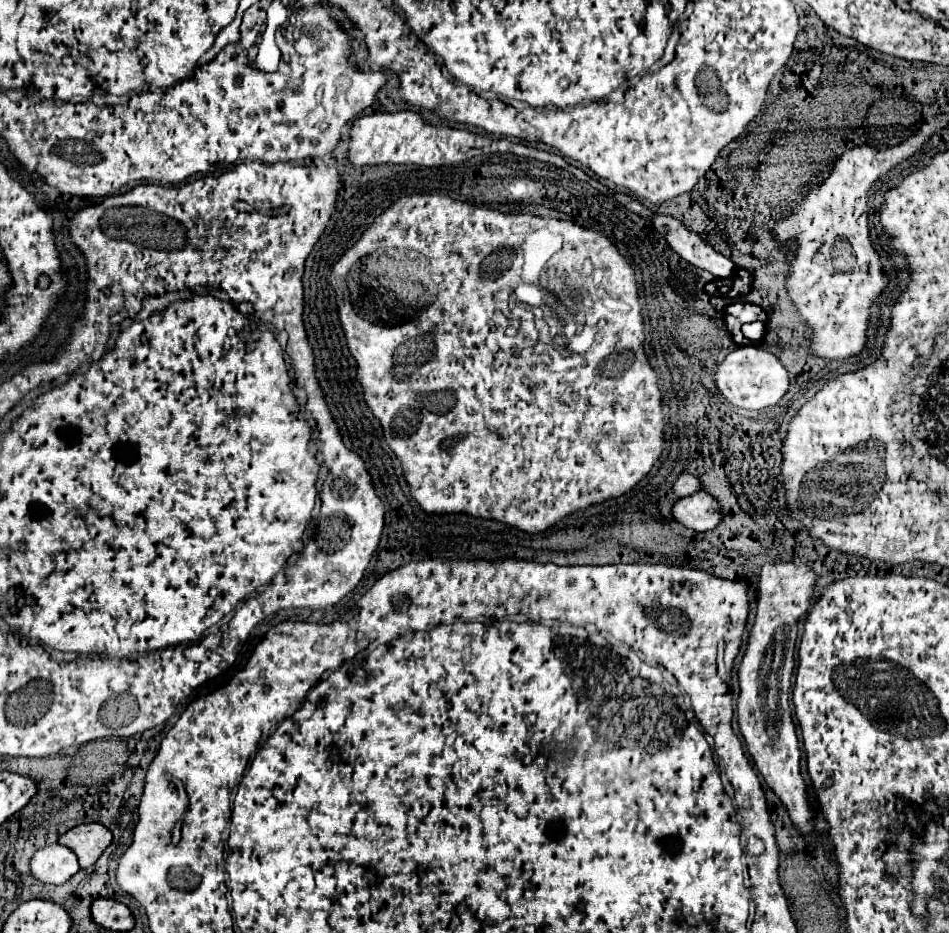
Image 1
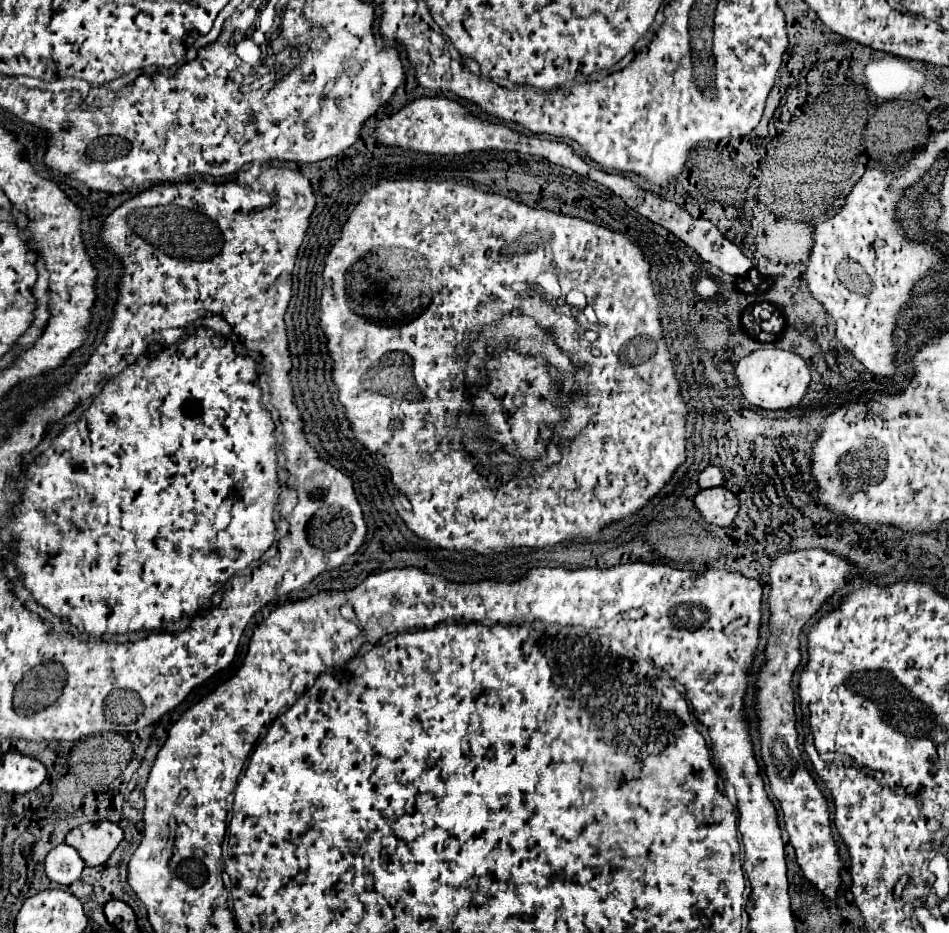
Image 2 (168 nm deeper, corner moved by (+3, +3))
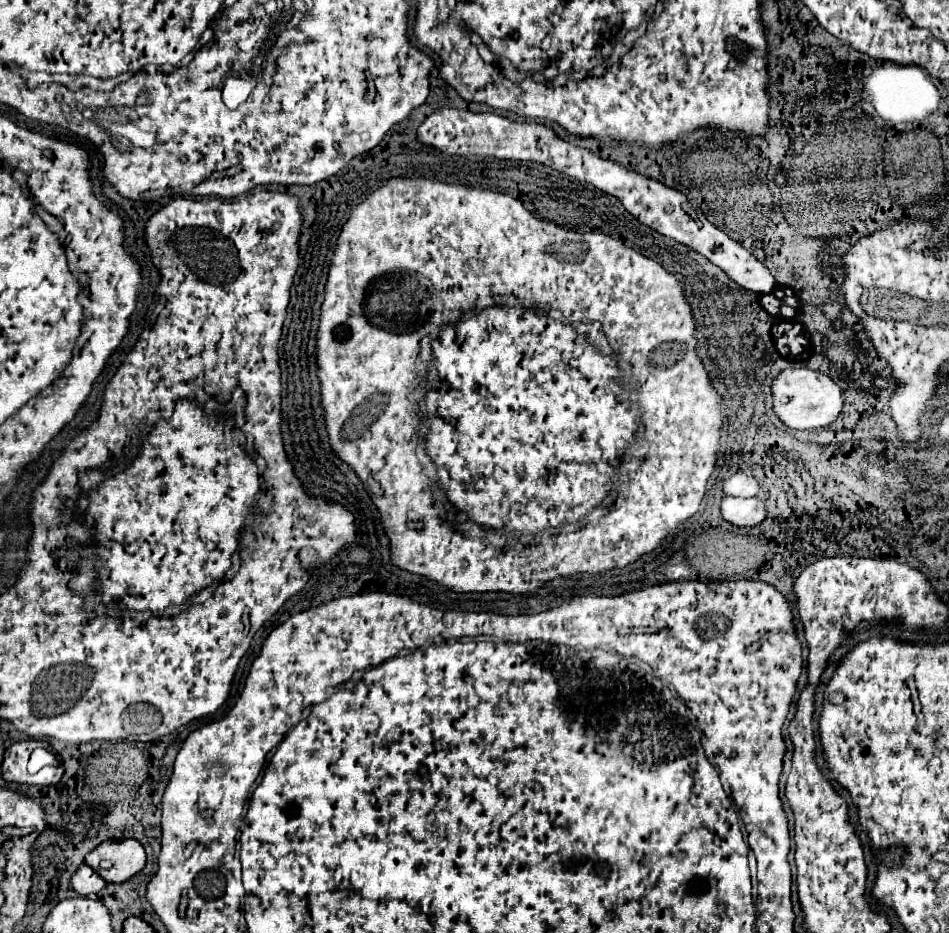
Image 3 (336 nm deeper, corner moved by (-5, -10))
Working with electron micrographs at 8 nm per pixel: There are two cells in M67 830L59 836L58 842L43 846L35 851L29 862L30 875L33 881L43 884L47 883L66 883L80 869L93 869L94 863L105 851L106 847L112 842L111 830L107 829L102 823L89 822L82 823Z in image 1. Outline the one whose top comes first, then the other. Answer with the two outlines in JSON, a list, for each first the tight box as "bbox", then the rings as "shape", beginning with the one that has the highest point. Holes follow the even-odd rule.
[{"bbox":[58,823,112,869],"shape":[[[82,823],[67,830],[58,838],[58,843],[71,849],[81,869],[93,869],[94,863],[112,842],[111,830],[102,823]]]},{"bbox":[29,842,80,884],"shape":[[[58,842],[35,851],[29,862],[30,875],[37,884],[39,881],[43,884],[66,883],[80,869],[75,853]]]}]

